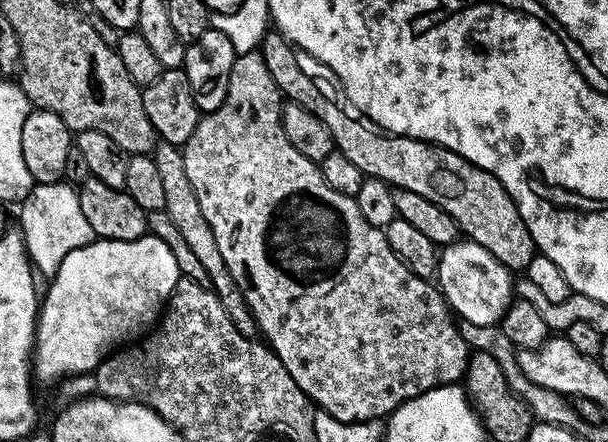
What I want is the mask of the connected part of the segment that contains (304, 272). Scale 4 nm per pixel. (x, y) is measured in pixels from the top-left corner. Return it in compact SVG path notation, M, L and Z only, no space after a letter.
M259 50L247 52L237 56L234 66L230 66L230 86L226 90L226 102L222 102L218 110L201 115L194 134L190 134L188 141L182 145L186 176L194 188L202 213L214 232L214 239L218 242L219 253L226 262L230 277L234 278L246 306L256 320L259 335L282 362L282 366L290 370L290 378L298 382L298 386L313 405L338 422L355 424L357 420L380 420L387 417L399 404L404 404L410 398L418 398L418 394L426 390L463 381L468 371L470 349L462 338L454 313L442 292L433 281L418 278L418 274L411 272L406 262L402 262L402 258L398 258L398 254L390 250L390 242L386 242L384 229L370 226L370 222L362 218L362 210L358 210L353 197L338 194L338 190L330 190L330 186L326 186L326 178L322 178L317 161L306 158L306 154L298 154L298 150L290 146L290 138L286 138L286 130L280 121L281 107L280 91L274 78L270 78L270 70L266 70L262 54Z

